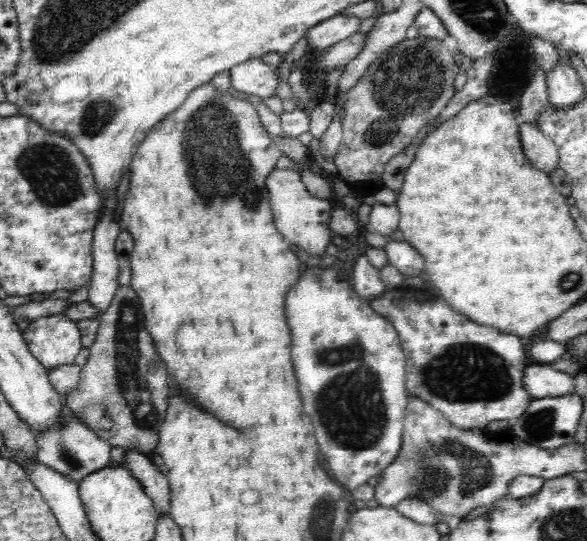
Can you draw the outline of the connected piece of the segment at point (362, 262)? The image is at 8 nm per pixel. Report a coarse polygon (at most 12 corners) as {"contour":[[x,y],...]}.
{"contour":[[366,254],[359,255],[352,286],[365,301],[380,296],[385,283]]}

